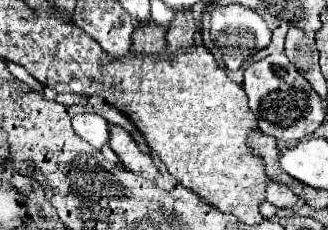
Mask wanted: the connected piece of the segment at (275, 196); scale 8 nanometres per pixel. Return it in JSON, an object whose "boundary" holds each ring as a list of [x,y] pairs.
{"boundary":[[[270,181],[266,188],[266,200],[280,208],[294,208],[298,202],[298,196],[288,186]]]}

